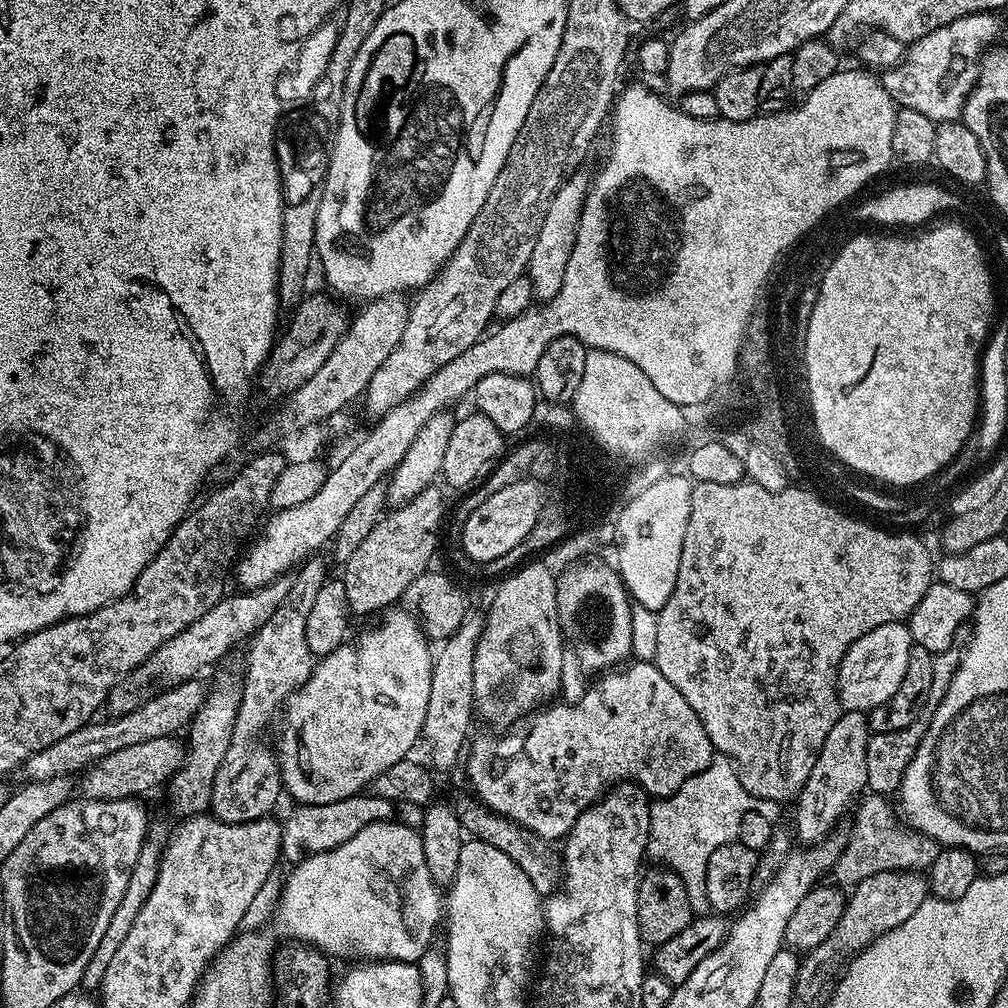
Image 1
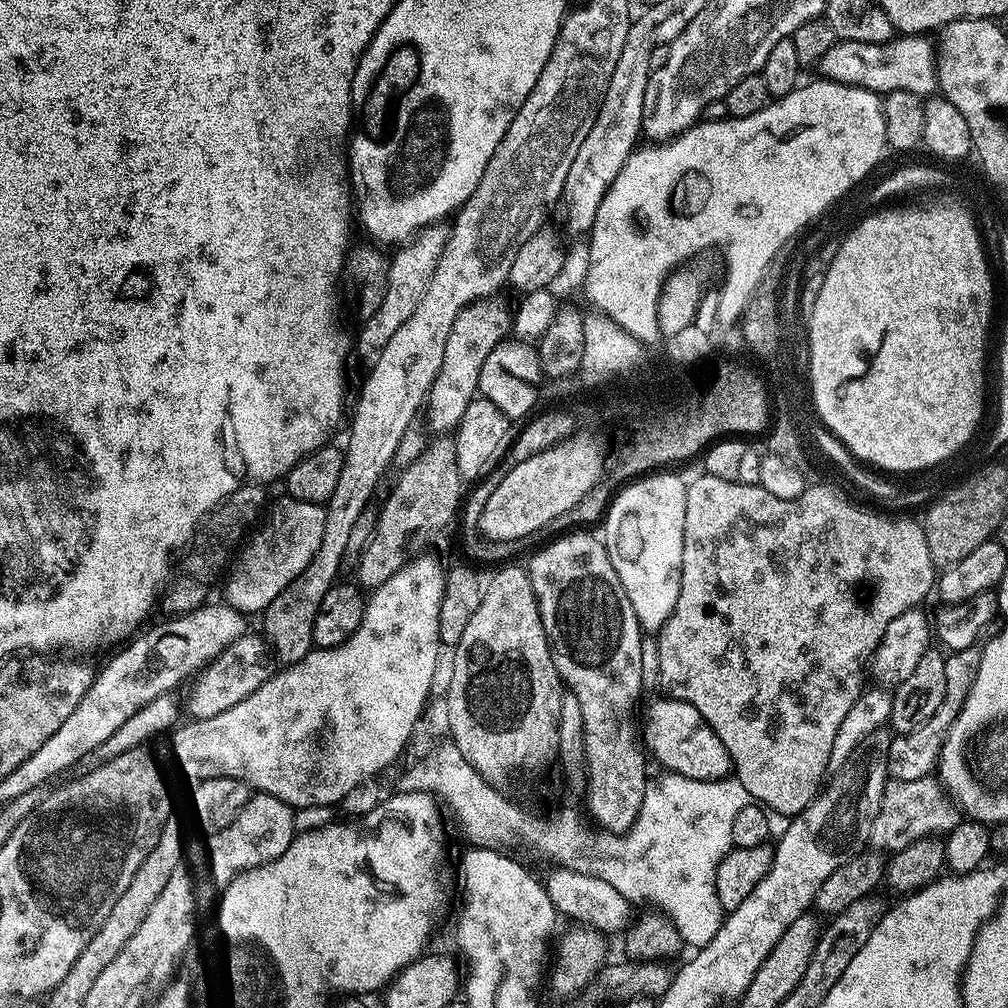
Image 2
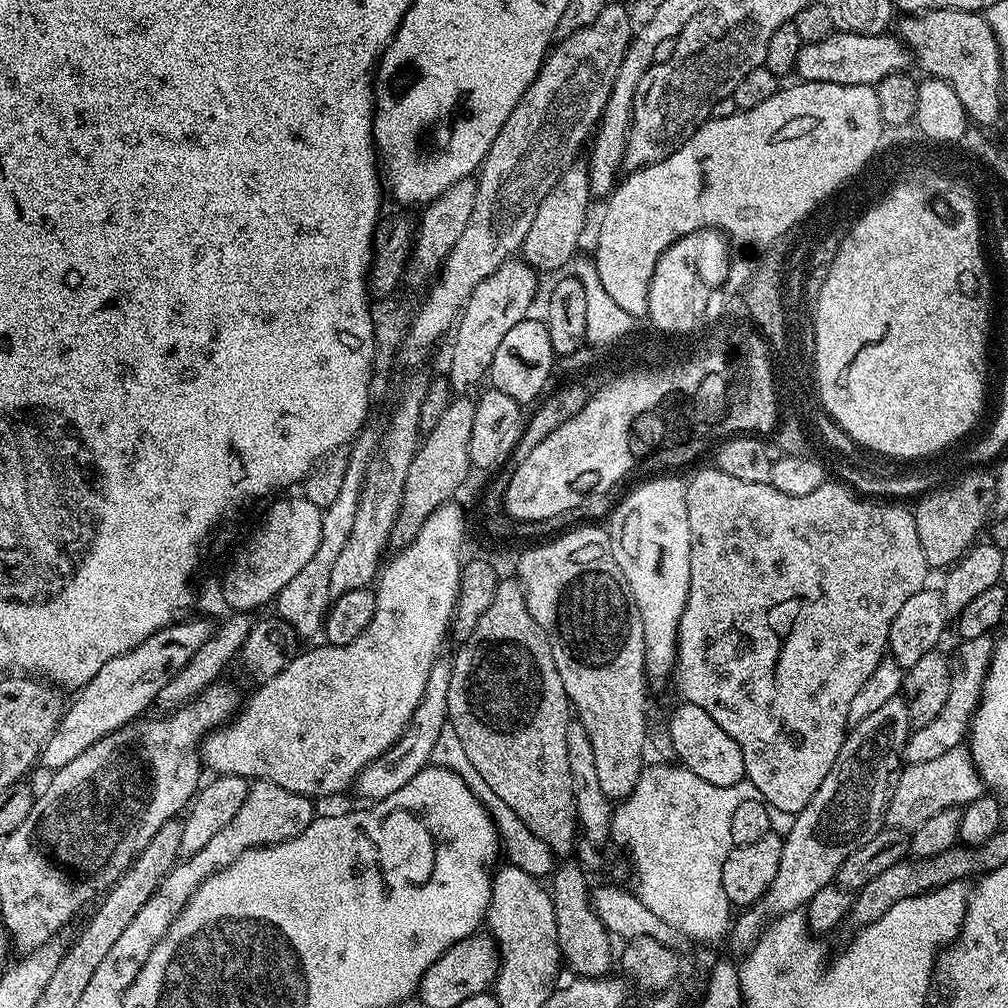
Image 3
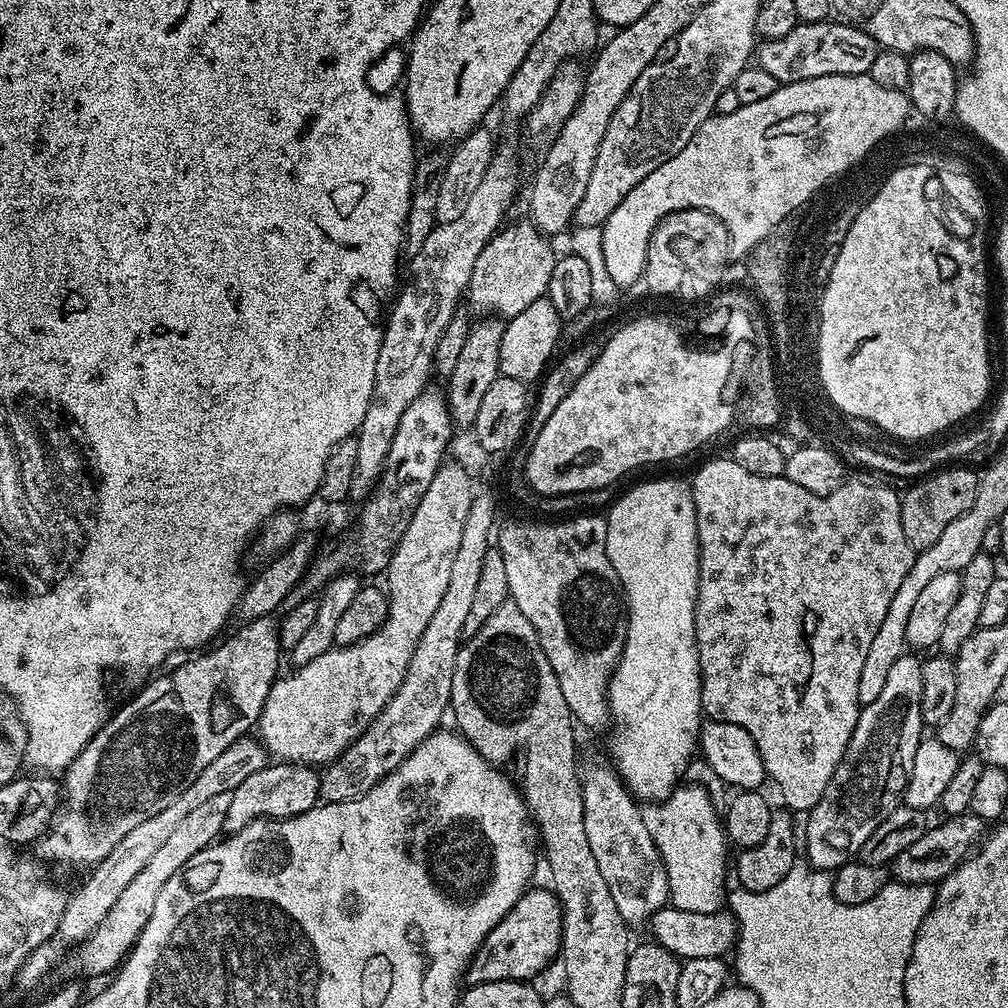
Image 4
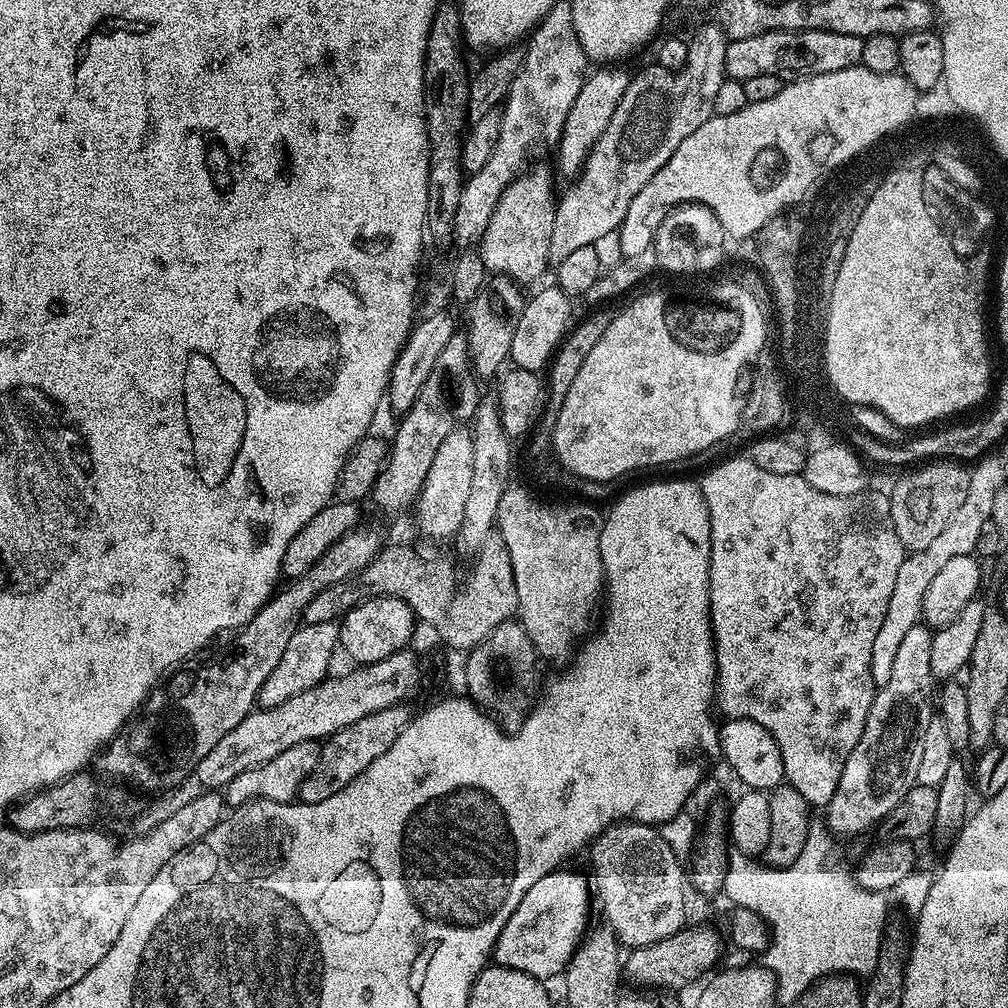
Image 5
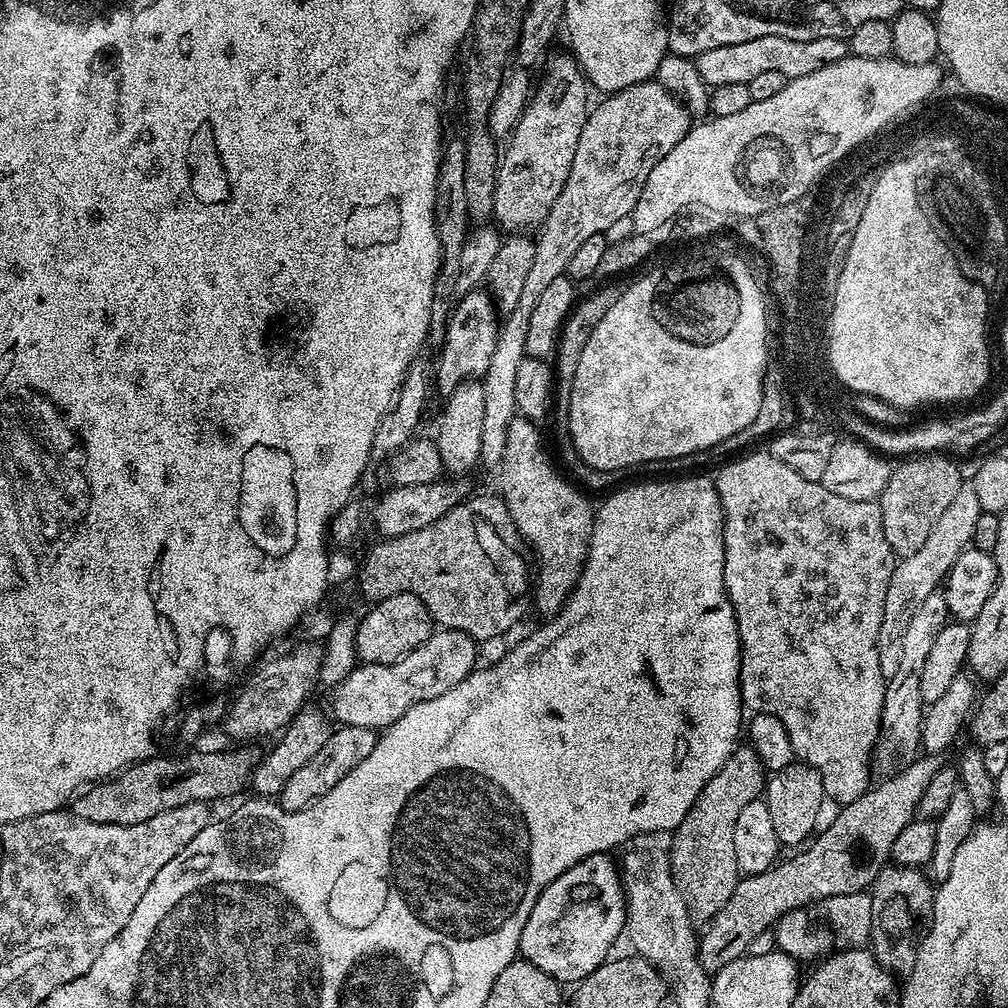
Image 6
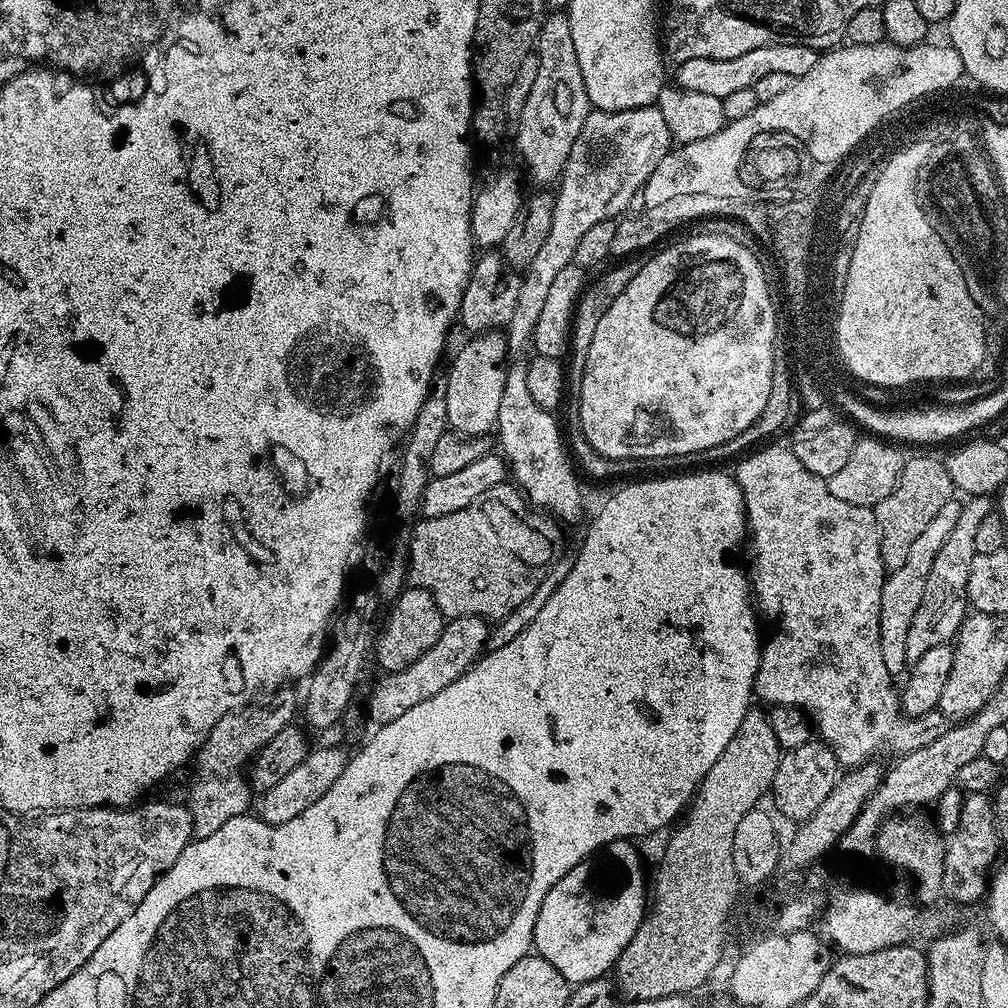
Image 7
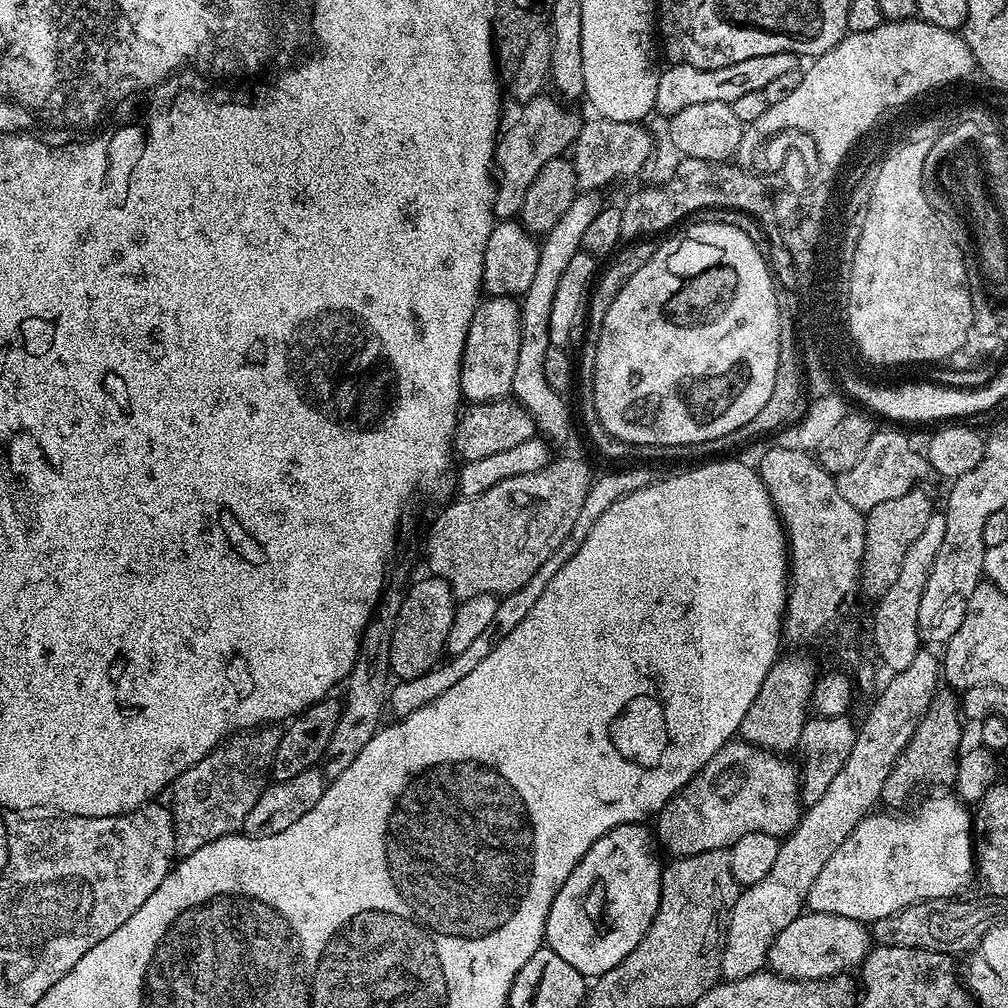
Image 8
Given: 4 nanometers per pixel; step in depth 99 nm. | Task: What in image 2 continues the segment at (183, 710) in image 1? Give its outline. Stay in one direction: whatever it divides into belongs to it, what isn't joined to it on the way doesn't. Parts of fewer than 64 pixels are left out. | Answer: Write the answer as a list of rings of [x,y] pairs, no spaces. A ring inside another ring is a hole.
[[[247,632],[242,638],[235,639],[191,681],[186,704],[184,703],[185,713],[194,720],[212,718],[258,690],[270,675],[270,669],[264,665],[264,648],[266,652],[265,639],[261,635],[254,635],[254,632]]]

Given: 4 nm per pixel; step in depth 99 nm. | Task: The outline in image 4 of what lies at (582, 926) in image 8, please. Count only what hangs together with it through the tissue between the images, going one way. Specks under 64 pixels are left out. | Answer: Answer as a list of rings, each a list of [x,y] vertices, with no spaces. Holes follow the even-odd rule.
[[[532,886],[525,890],[502,922],[486,934],[476,955],[468,963],[466,980],[469,985],[499,980],[528,982],[535,972],[542,971],[551,960],[557,959],[560,951],[560,904],[555,892],[544,888]]]

